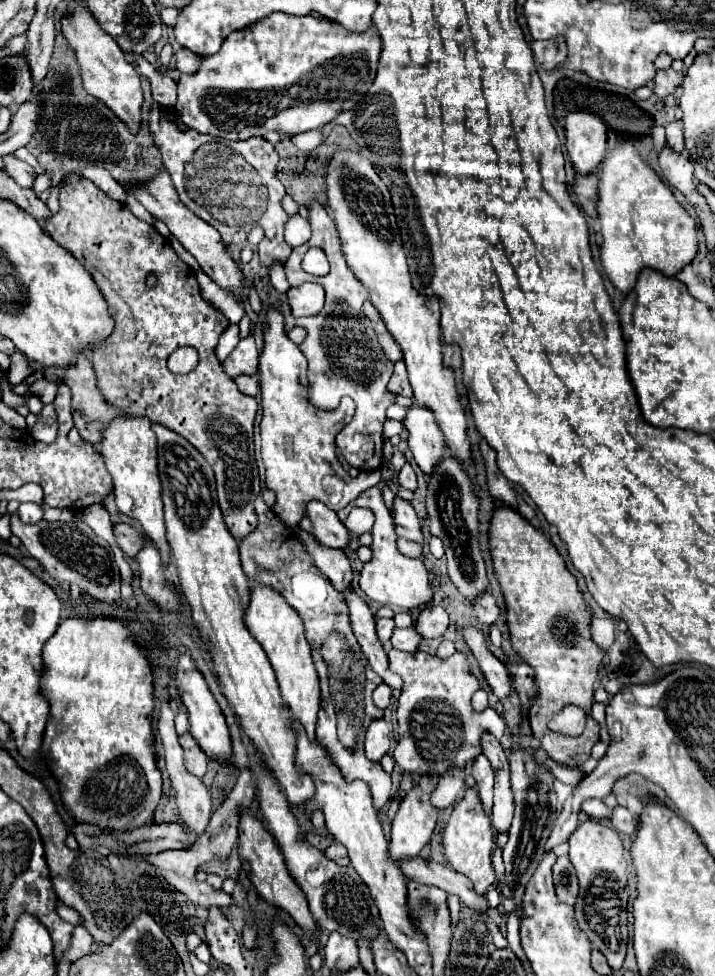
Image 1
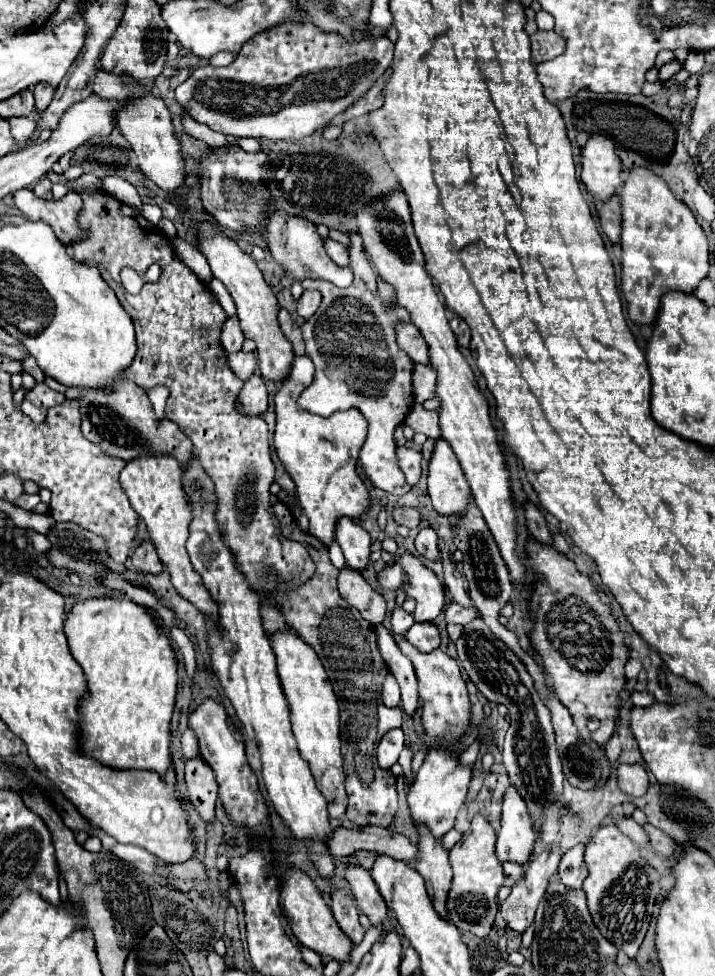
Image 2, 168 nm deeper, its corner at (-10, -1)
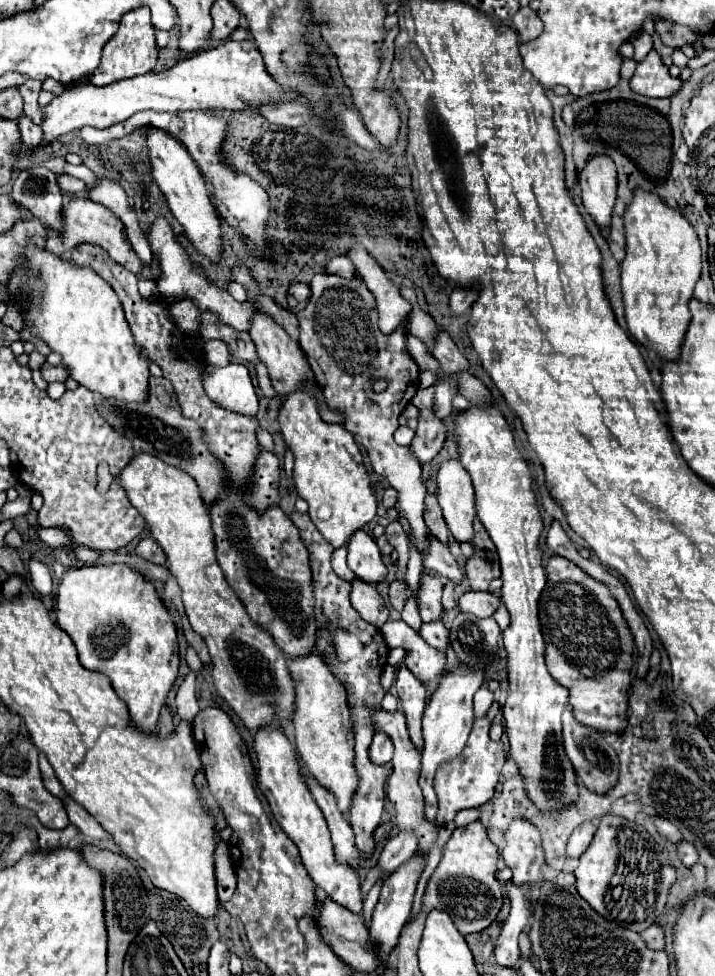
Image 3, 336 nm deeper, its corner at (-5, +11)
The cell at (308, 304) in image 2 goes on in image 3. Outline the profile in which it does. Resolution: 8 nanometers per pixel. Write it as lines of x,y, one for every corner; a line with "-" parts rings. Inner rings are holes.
293,283
291,287
289,287
289,291
287,291
295,301
299,301
299,303
303,303
307,297
309,297
309,287
305,285
305,283

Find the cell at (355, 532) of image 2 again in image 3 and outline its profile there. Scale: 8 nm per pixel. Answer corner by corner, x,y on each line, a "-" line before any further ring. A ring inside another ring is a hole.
357,531
347,543
347,551
347,565
357,575
357,579
373,585
385,581
387,567
373,537
369,537
365,531

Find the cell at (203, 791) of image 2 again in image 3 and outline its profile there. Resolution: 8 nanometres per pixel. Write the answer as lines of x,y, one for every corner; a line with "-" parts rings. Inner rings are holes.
223,841
217,845
217,853
215,853
215,873
217,873
219,899
221,903
225,903
235,891
235,871
233,871
233,863
227,851
227,843

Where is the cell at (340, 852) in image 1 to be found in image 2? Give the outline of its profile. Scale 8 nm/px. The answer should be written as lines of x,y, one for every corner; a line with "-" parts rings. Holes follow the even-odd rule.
356,851
354,855
348,857
352,863
358,863
362,869
370,869
370,863
374,863
374,853
372,851

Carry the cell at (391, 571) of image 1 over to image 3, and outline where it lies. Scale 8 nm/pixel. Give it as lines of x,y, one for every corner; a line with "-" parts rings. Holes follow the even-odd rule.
431,573
421,575
421,585
417,593
417,603
419,603
419,613
425,623
437,621
443,617
443,605
441,605
441,591
443,591
443,581

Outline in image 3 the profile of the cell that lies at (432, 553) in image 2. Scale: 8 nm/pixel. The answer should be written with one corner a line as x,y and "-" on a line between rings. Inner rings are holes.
435,537
429,539
429,551
423,555
423,565
427,571
437,573
441,577
447,577
455,583
463,581
463,569
455,561
455,557
449,553
449,547
445,547

